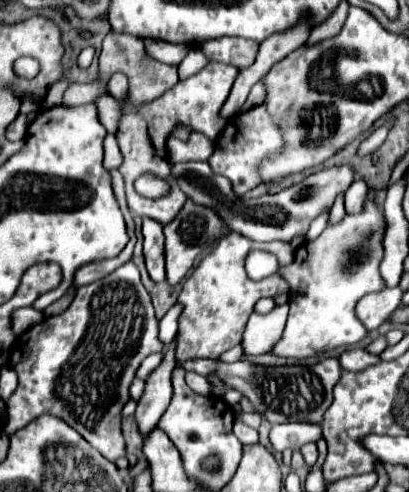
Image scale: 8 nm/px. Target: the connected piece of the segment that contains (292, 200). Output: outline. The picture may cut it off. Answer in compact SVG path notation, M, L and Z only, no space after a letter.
M180 162L172 166L174 176L178 178L178 184L182 186L184 194L188 198L194 198L194 202L202 206L216 208L226 226L230 226L234 232L254 240L254 242L292 242L296 236L304 236L310 228L310 222L320 216L322 212L328 212L336 200L336 196L344 194L348 186L354 182L354 166L352 164L340 164L332 168L318 170L310 176L306 176L302 182L292 184L290 188L280 190L278 194L260 196L258 200L242 200L232 194L232 186L226 178L214 174L208 166L208 162Z

